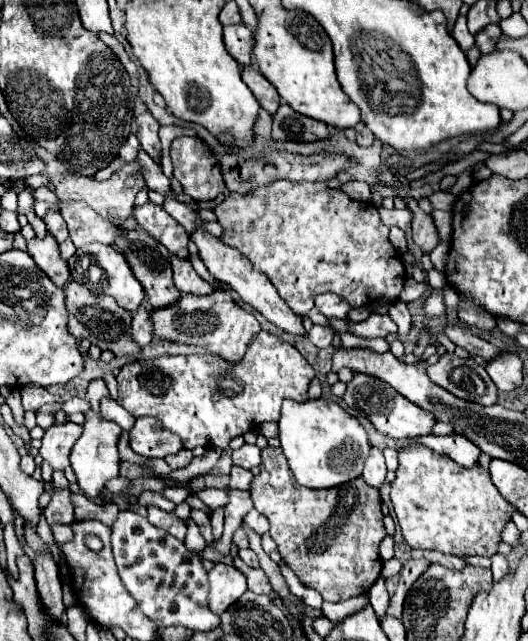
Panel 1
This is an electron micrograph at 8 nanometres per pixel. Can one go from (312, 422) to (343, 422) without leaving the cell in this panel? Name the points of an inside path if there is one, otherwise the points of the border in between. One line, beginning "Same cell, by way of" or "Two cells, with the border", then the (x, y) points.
Same cell, by way of (317, 415)

